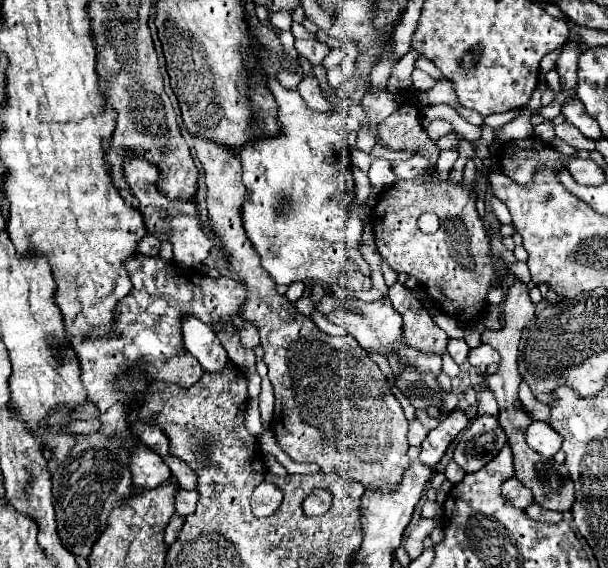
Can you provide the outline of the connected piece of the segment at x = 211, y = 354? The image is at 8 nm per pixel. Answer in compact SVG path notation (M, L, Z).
M185 315L181 317L181 333L185 349L201 363L205 371L217 371L225 367L225 361L229 357L209 325L193 315Z

